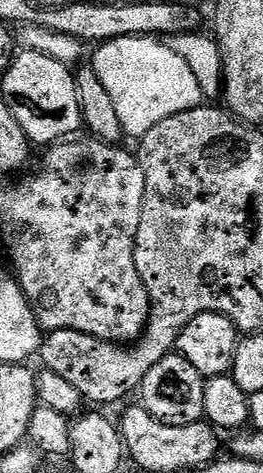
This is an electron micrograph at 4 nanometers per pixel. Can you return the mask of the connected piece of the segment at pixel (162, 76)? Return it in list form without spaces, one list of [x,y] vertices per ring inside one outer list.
[[[145,35],[120,37],[101,44],[95,51],[98,52],[92,60],[94,72],[100,77],[104,89],[108,89],[116,117],[120,117],[120,125],[127,136],[140,137],[167,117],[176,117],[176,113],[203,106],[200,81],[196,81],[188,61],[172,53],[161,38]]]

